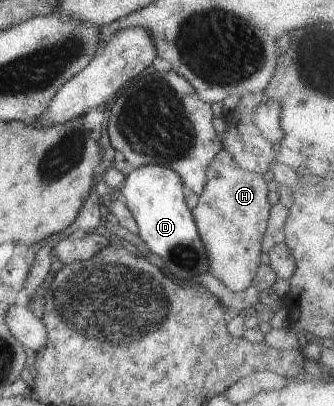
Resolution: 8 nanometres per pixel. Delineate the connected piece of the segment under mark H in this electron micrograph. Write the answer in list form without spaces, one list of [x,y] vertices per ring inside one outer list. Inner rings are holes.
[[[230,147],[216,152],[206,168],[203,192],[200,193],[196,206],[191,209],[191,214],[198,235],[206,249],[208,272],[219,279],[230,291],[239,292],[250,287],[256,268],[260,264],[261,239],[269,218],[271,205],[266,198],[268,191],[262,175],[238,167],[233,157],[234,153]]]

